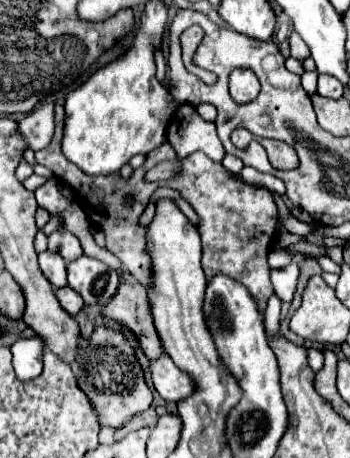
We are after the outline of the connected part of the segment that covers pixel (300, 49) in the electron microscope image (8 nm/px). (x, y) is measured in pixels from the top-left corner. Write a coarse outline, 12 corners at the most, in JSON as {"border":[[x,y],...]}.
{"border":[[296,32],[290,40],[290,56],[308,56],[308,44]]}

